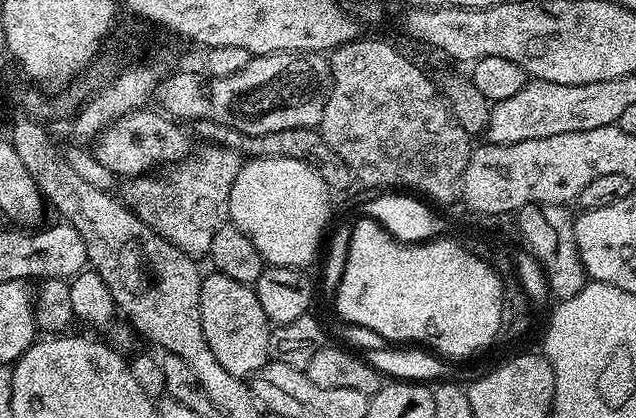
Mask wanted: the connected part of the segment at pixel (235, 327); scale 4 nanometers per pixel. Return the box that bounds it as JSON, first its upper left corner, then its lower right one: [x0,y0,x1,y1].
[200,271,272,378]

